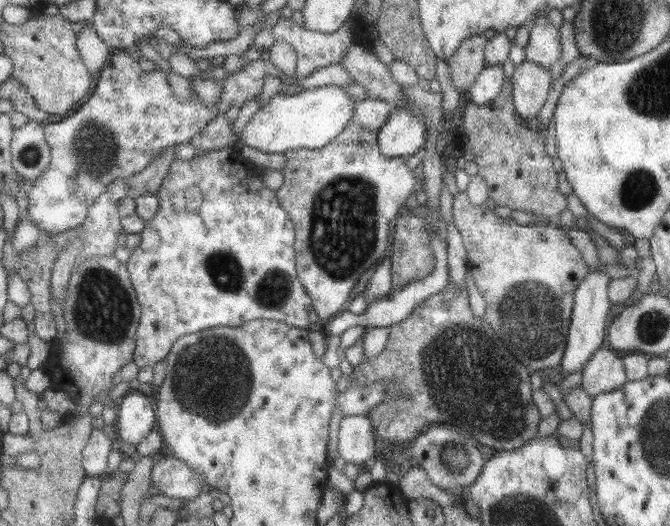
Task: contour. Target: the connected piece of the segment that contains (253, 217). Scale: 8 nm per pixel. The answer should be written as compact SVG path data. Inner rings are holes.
M237 146L228 147L222 150L206 152L205 155L195 156L192 160L184 161L177 159L171 165L171 172L165 180L165 184L158 192L161 198L161 209L152 219L147 221L144 232L141 232L141 245L131 253L131 259L127 266L131 270L133 283L140 302L145 308L141 318L141 328L138 333L137 353L135 362L137 366L155 368L160 362L164 362L170 356L174 345L186 335L201 333L202 331L223 327L239 327L250 321L276 320L286 322L296 328L316 329L322 325L320 315L314 306L313 296L309 293L305 284L301 281L299 266L297 261L297 226L290 216L290 213L282 206L278 196L278 191L270 188L264 180L264 169L256 165L250 159L244 158Z

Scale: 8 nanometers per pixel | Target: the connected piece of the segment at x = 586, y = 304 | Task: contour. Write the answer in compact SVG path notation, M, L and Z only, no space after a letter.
M589 270L589 273L578 283L573 294L573 307L571 323L567 336L567 345L561 364L564 374L574 374L582 370L590 357L600 349L604 336L606 336L606 324L613 304L607 295L611 278L601 270Z

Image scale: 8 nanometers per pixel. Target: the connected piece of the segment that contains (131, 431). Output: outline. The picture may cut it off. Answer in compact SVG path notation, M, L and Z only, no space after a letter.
M132 391L118 401L118 408L118 441L137 447L158 426L157 407L144 393Z

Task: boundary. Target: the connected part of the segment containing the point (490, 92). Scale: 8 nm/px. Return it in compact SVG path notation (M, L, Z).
M502 65L485 66L469 88L471 103L476 106L489 106L498 96L502 83L505 81Z

